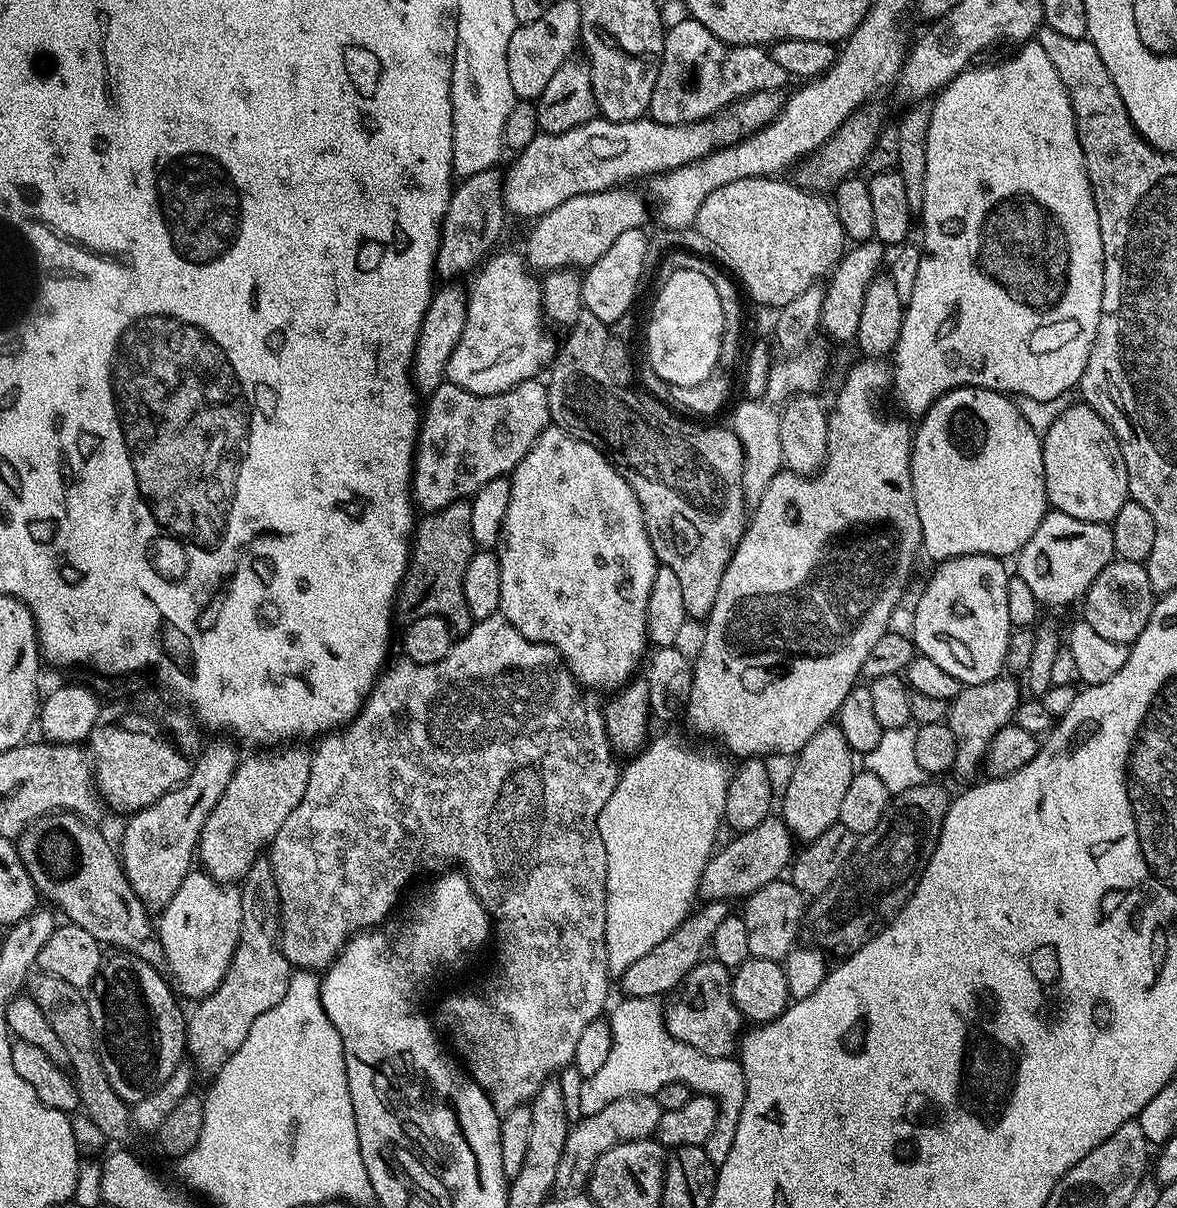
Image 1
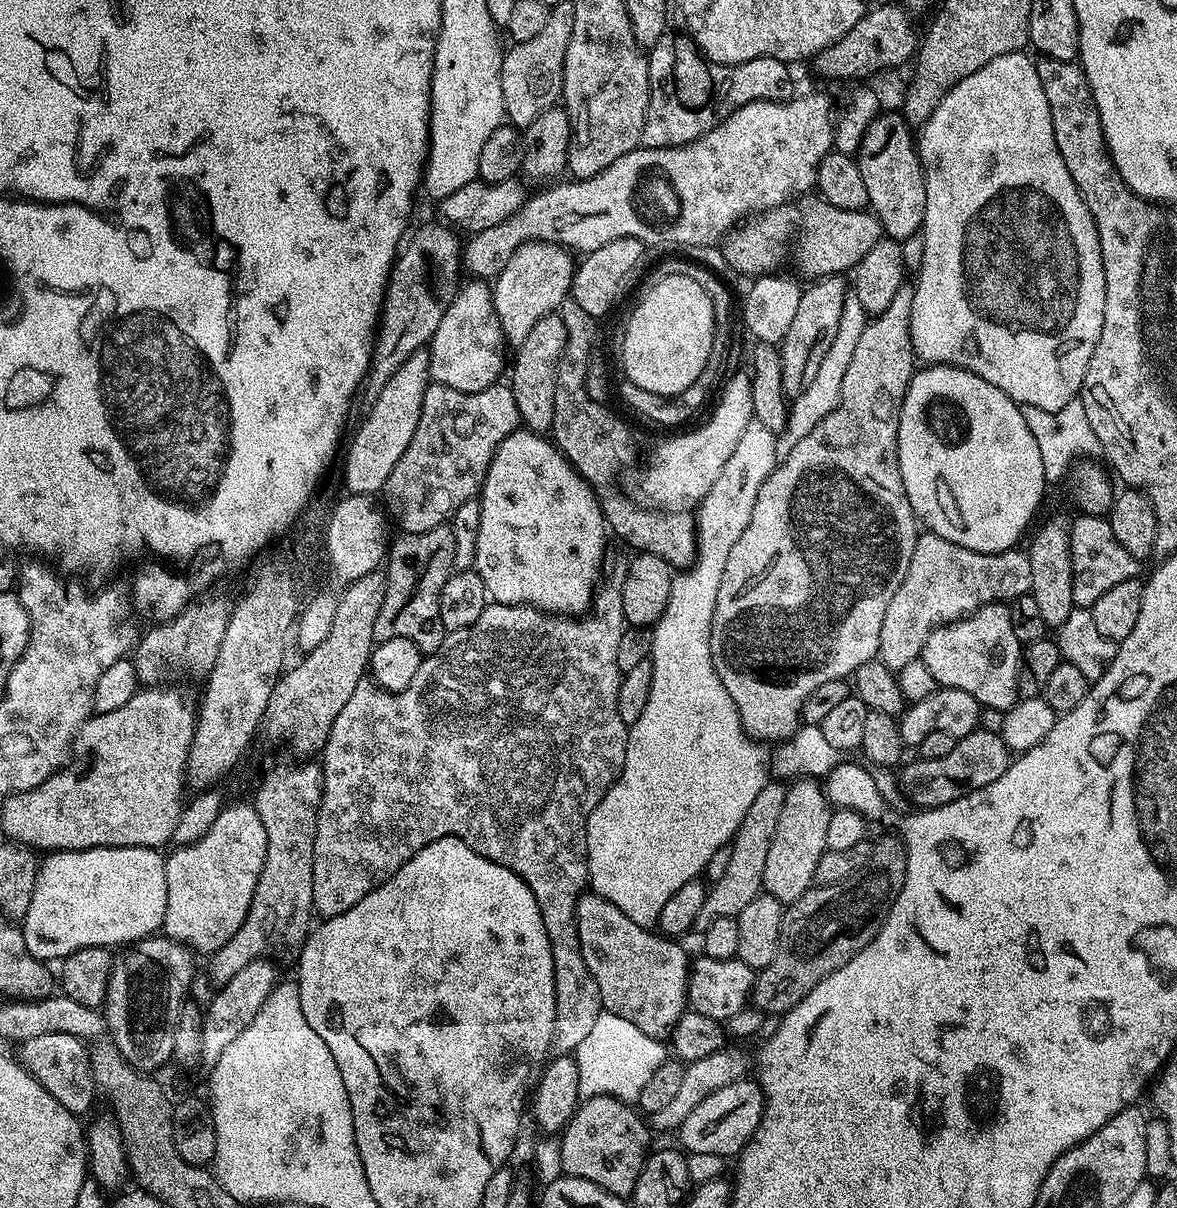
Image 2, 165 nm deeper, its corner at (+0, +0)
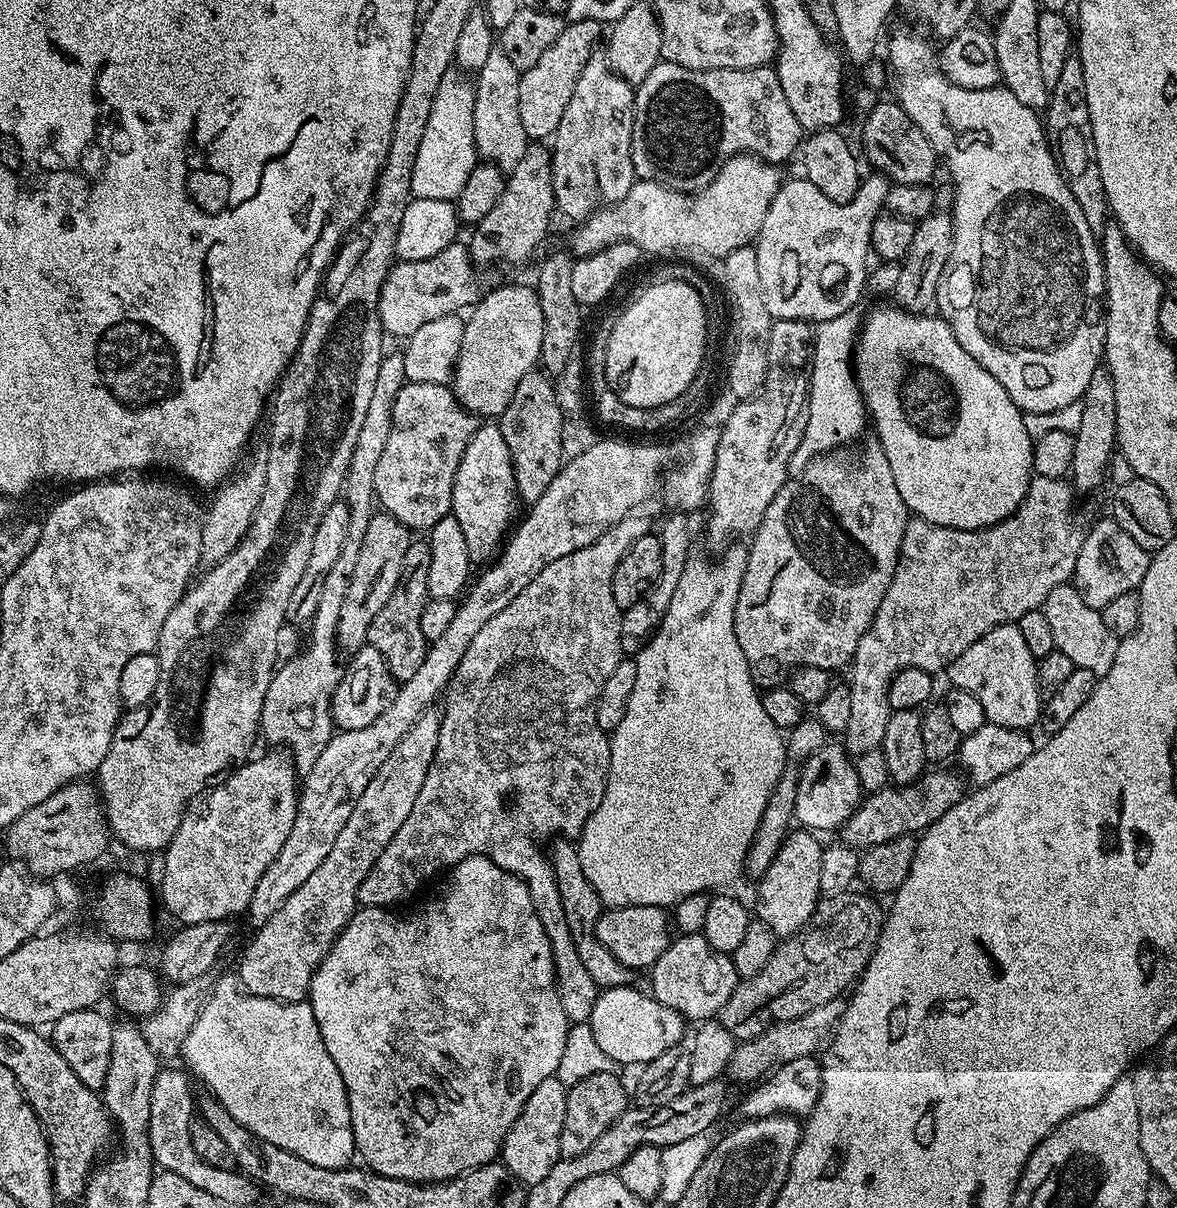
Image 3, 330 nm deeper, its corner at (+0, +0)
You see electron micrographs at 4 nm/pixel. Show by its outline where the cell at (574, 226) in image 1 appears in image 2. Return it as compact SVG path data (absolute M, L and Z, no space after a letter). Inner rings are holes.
M534 240L531 244L524 244L514 250L514 254L491 285L496 317L509 345L520 345L539 319L555 313L569 299L575 273L573 253L559 244Z

